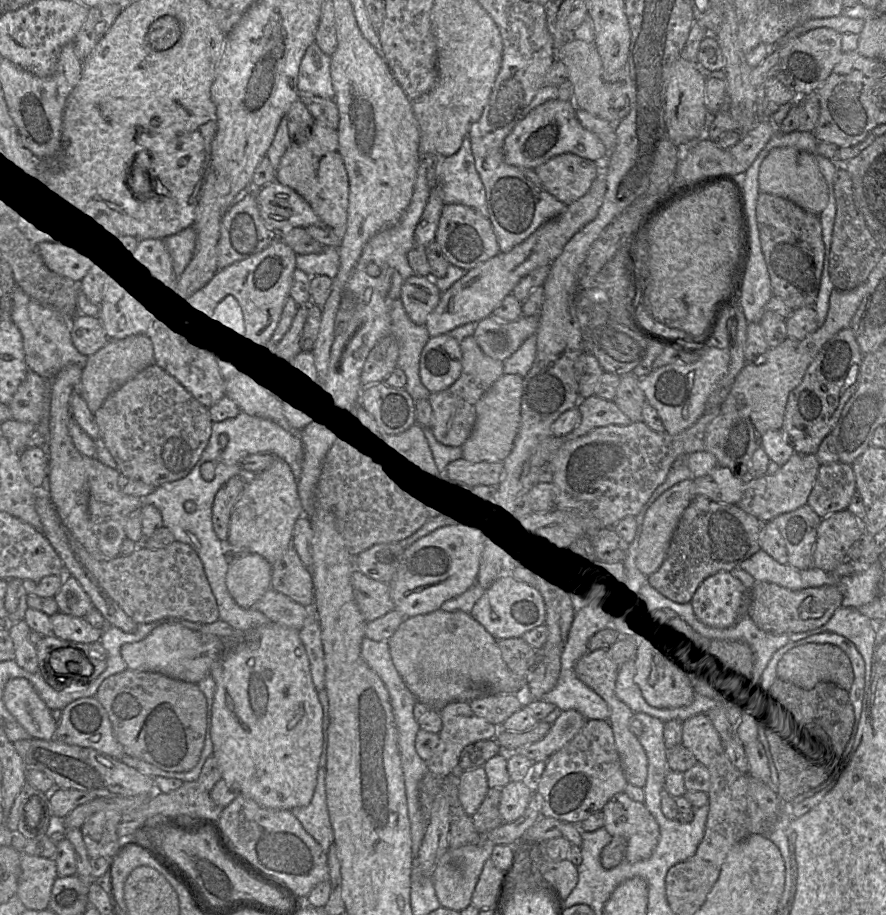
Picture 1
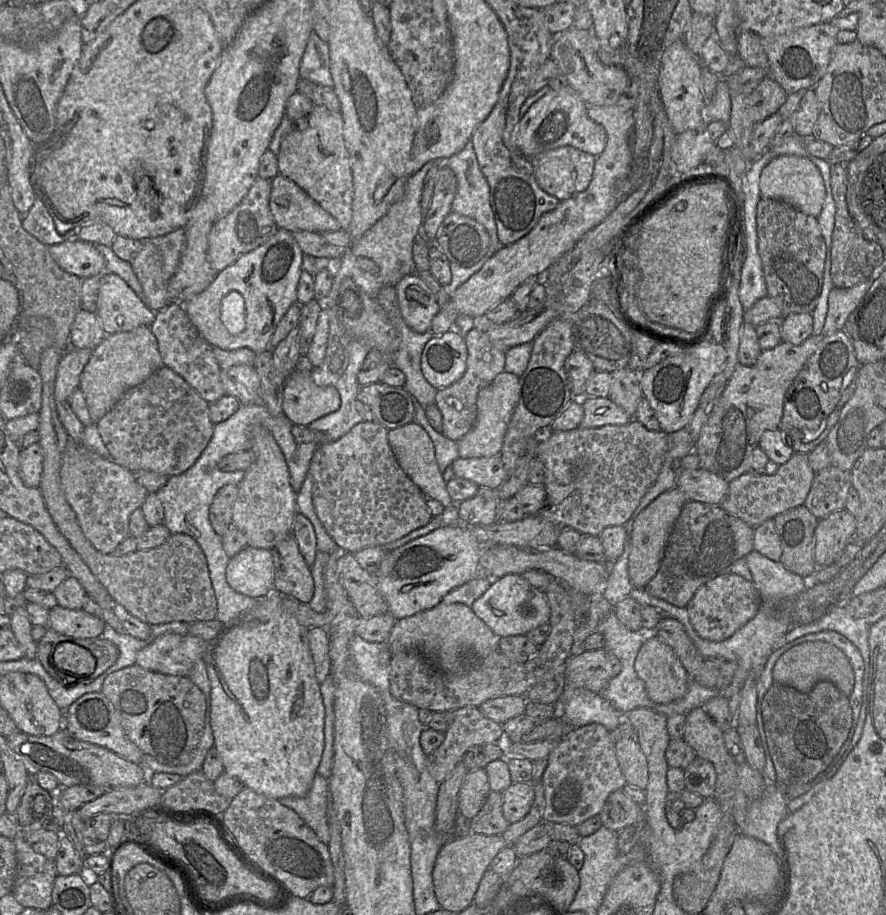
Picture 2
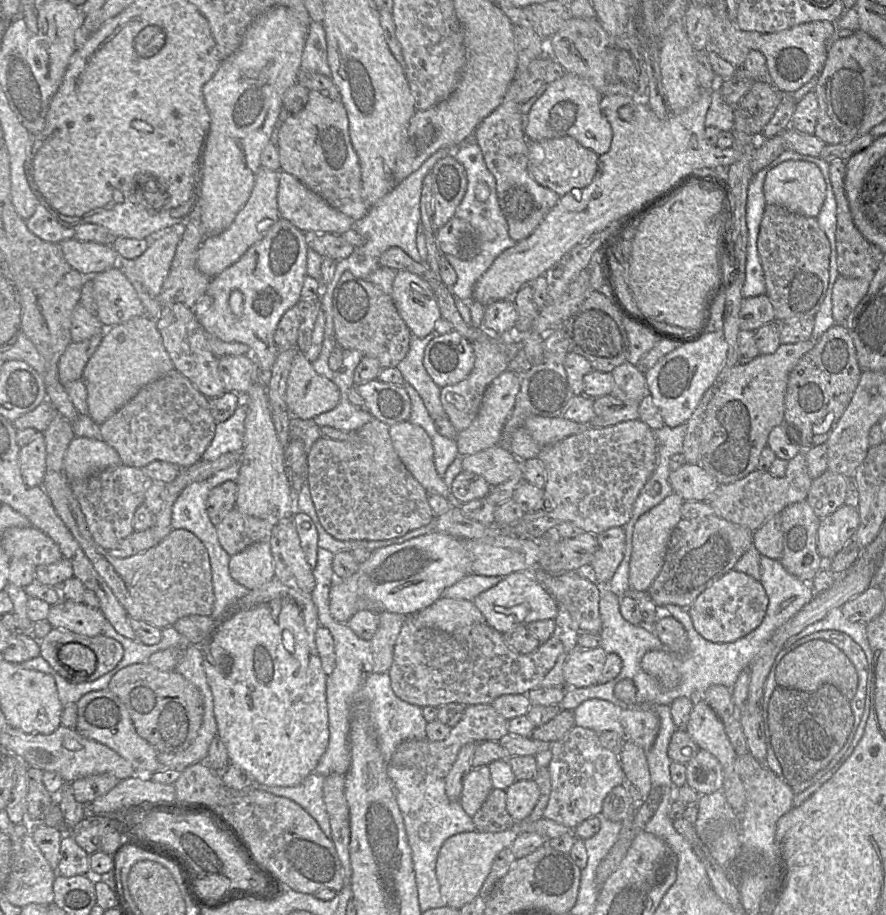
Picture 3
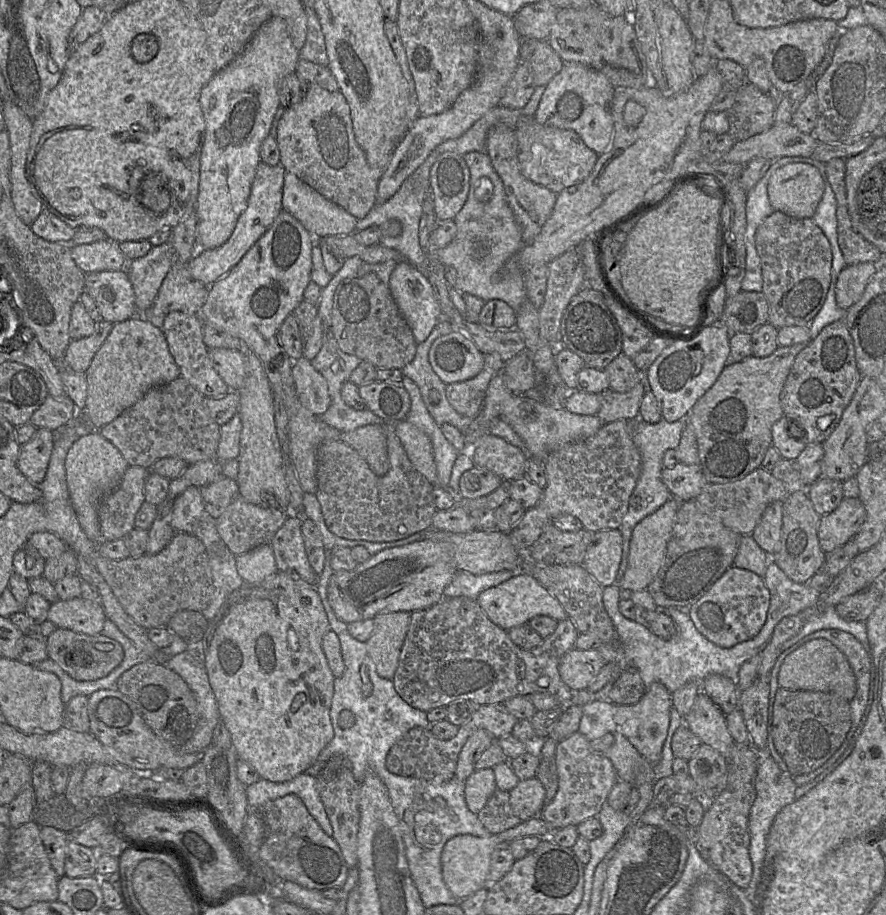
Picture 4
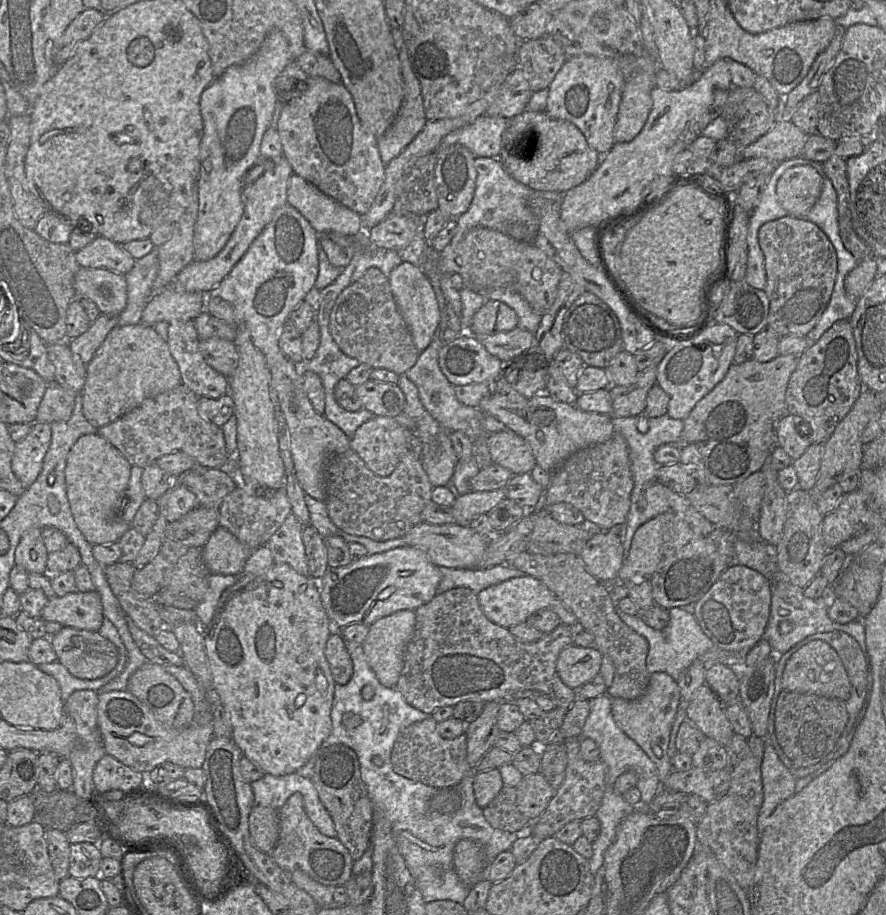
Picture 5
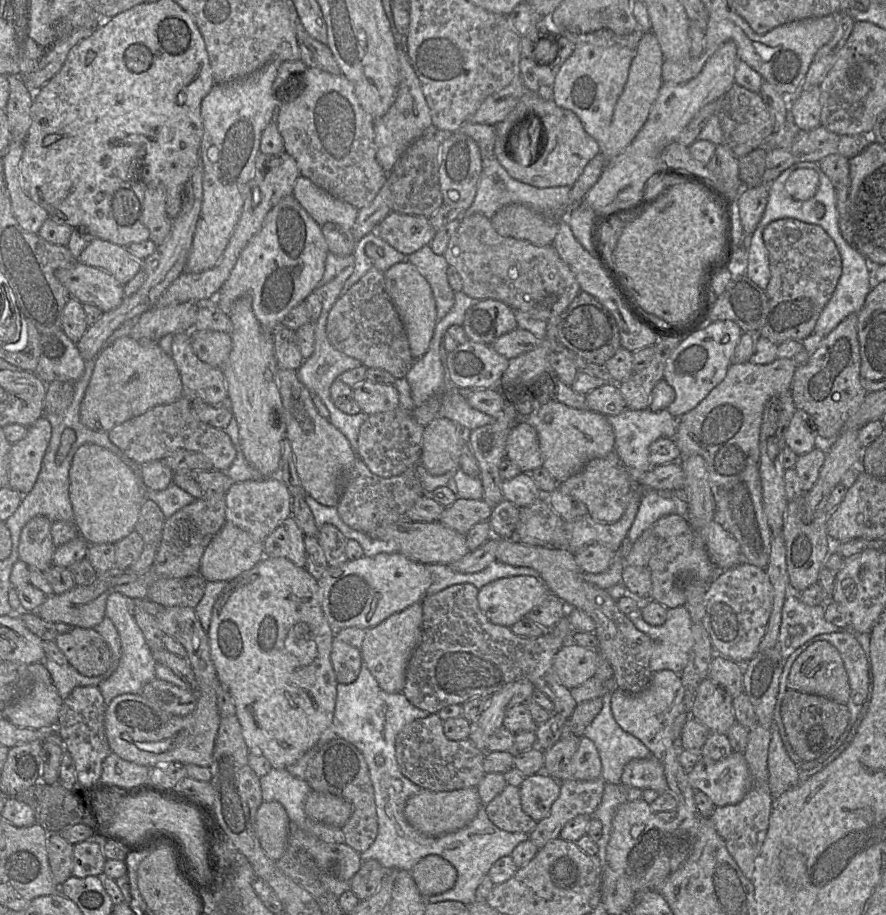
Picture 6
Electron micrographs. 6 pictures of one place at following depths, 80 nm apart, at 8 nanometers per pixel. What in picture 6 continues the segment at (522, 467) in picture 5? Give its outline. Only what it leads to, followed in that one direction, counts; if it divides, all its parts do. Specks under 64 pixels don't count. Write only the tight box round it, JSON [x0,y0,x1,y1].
[506,422,543,473]

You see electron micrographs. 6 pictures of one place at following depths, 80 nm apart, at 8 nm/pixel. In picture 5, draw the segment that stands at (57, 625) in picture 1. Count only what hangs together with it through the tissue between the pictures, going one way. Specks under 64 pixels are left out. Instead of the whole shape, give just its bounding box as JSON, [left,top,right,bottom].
[41,590,104,631]

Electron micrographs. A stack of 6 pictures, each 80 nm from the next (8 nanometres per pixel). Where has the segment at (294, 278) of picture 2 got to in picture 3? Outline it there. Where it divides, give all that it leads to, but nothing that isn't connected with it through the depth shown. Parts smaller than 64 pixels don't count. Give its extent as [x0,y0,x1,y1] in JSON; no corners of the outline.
[192,217,308,371]

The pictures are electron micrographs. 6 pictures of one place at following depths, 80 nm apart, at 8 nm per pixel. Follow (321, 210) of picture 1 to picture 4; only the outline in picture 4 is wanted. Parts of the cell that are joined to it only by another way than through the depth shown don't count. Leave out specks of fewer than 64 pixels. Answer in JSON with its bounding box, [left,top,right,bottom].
[277,84,384,220]

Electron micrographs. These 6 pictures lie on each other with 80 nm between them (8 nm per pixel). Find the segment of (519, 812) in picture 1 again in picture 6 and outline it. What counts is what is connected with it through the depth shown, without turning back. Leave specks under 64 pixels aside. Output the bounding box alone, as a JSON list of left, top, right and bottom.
[519,771,560,822]

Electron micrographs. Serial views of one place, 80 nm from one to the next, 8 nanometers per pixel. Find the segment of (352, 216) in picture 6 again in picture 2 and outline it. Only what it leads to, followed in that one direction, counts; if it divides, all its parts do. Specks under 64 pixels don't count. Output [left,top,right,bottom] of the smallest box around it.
[269,174,340,234]

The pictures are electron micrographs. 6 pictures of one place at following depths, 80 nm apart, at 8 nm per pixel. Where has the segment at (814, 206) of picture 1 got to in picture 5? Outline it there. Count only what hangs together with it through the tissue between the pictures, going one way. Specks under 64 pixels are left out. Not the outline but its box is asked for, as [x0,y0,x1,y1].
[776,165,822,217]

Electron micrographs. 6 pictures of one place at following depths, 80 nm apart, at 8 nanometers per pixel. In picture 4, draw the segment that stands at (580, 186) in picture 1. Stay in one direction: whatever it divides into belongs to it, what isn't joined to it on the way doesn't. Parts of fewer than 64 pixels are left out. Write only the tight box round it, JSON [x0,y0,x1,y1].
[515,116,599,194]

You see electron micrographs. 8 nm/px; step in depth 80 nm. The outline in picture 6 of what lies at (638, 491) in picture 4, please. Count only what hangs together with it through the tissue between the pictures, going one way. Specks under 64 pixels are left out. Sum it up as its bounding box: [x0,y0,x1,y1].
[607,408,679,543]

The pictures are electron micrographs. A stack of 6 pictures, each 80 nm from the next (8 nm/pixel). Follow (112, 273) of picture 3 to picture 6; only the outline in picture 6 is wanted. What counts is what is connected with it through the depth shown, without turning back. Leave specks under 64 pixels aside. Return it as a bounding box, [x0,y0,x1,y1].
[55,262,123,312]

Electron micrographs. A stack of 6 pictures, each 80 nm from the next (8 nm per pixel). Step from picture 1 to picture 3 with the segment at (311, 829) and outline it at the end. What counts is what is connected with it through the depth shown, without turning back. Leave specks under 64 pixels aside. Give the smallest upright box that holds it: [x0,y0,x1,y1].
[254,772,332,838]

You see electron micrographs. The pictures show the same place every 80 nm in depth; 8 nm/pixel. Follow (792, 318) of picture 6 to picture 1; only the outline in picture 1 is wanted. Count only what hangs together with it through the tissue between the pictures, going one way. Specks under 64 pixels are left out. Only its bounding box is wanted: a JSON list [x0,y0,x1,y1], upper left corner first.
[756,192,825,310]

